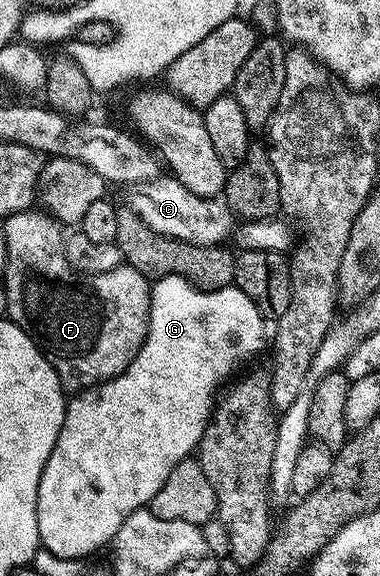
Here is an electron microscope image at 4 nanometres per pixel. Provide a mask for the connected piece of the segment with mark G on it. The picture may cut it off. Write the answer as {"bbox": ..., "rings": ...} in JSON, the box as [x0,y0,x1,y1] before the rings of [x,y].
{"bbox":[37,276,267,560],"rings":[[[167,276],[156,279],[152,283],[149,292],[149,335],[145,338],[140,352],[135,360],[119,376],[115,376],[109,382],[103,382],[100,386],[91,386],[74,393],[66,401],[65,415],[63,416],[63,428],[59,428],[59,440],[55,440],[55,448],[43,468],[43,476],[39,480],[39,492],[37,493],[37,523],[39,524],[39,536],[41,546],[46,550],[55,552],[55,556],[64,558],[76,558],[84,560],[88,554],[101,550],[105,545],[116,539],[119,528],[123,528],[123,520],[131,516],[136,510],[144,510],[149,501],[163,488],[167,476],[171,476],[171,468],[179,464],[184,458],[190,457],[200,447],[201,437],[207,428],[210,417],[215,409],[215,397],[213,393],[244,364],[248,358],[253,358],[261,349],[267,346],[267,330],[265,334],[266,319],[261,317],[259,308],[251,304],[251,300],[236,285],[225,286],[221,290],[196,290],[187,280],[179,276]]]}

